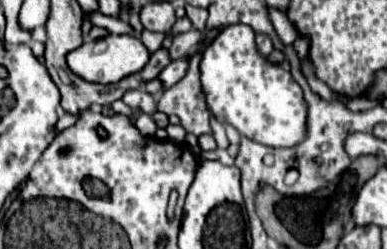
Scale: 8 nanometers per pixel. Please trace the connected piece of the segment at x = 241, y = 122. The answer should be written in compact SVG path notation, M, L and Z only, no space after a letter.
M228 25L202 53L200 85L208 111L220 121L236 127L240 135L268 147L294 147L306 137L306 101L290 71L270 63L256 47L250 25Z

